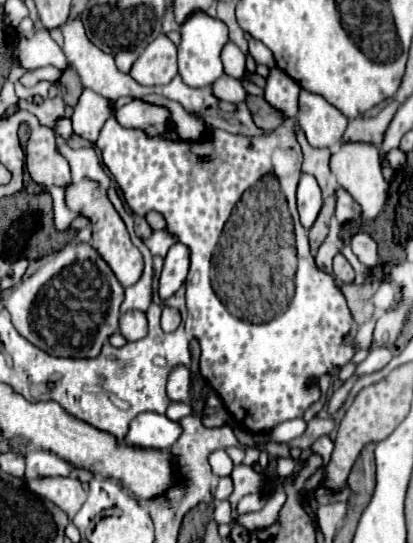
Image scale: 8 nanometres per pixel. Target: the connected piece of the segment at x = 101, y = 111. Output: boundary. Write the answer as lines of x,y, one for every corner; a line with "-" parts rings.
84,89
72,113
74,133
88,141
96,141
108,115
110,115
110,101
94,93
92,89

